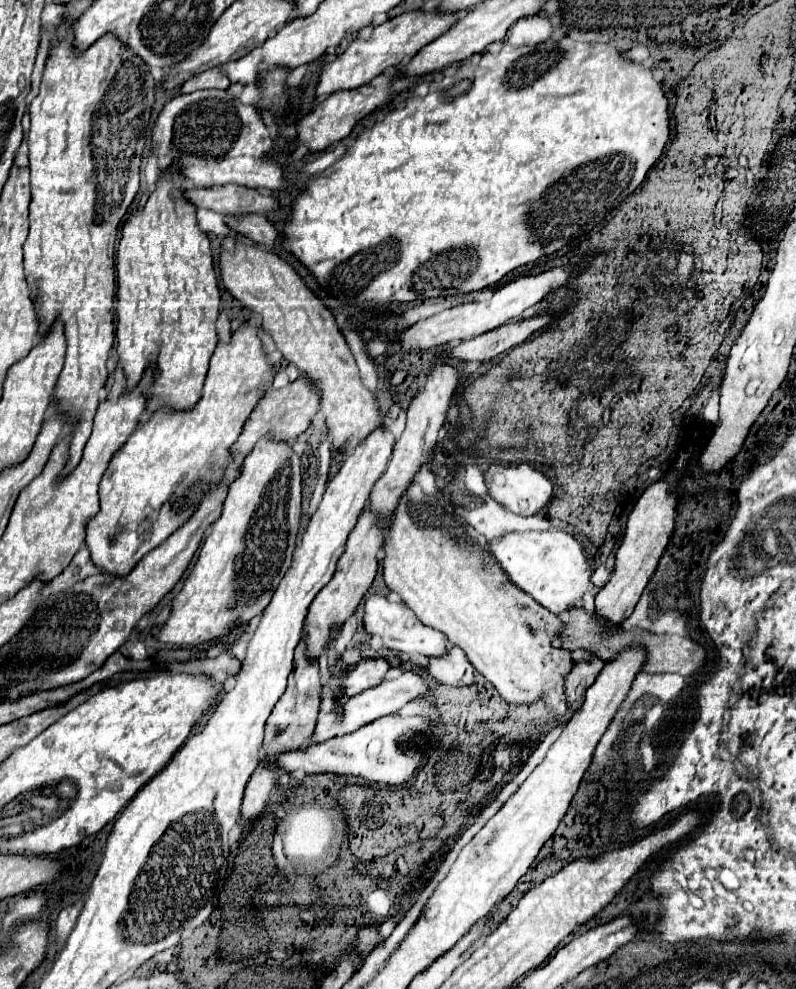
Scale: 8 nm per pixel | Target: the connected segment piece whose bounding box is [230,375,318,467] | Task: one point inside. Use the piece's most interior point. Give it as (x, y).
(284, 413)

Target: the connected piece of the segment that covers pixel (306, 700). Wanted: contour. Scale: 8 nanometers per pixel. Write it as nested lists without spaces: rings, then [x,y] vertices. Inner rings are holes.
[[[304,633],[298,643],[298,649],[296,649],[296,661],[294,661],[294,669],[288,677],[288,687],[286,687],[284,695],[280,697],[280,701],[276,703],[272,715],[268,717],[268,725],[266,725],[264,753],[272,761],[270,767],[272,767],[276,781],[280,781],[280,777],[288,777],[288,773],[278,769],[278,765],[274,763],[274,757],[278,757],[278,753],[282,753],[282,751],[306,749],[306,745],[310,745],[310,737],[314,733],[314,721],[318,719],[318,711],[320,711],[320,691],[322,691],[320,665],[318,665],[318,659],[312,659],[306,655],[306,639],[308,637]]]

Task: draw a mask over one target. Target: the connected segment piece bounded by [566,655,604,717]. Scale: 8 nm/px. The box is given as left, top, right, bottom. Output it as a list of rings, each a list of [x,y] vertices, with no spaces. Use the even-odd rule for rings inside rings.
[[[592,655],[590,663],[576,663],[574,669],[568,673],[566,677],[566,695],[568,695],[568,713],[566,717],[570,717],[584,701],[584,693],[586,689],[594,683],[596,675],[600,673],[600,669],[604,667],[604,661],[596,655]]]

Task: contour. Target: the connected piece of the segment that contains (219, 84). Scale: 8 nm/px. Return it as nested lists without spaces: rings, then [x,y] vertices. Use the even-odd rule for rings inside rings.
[[[208,69],[204,73],[190,77],[182,85],[182,93],[190,93],[190,91],[198,91],[198,89],[226,89],[228,85],[230,85],[230,81],[220,69]]]

